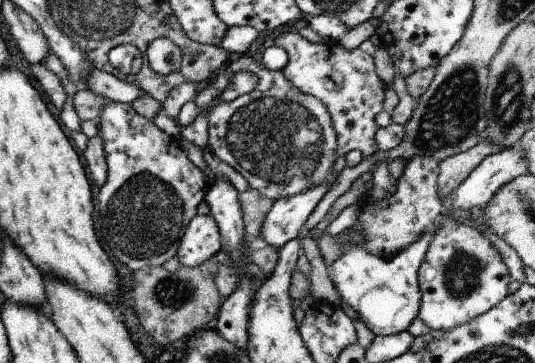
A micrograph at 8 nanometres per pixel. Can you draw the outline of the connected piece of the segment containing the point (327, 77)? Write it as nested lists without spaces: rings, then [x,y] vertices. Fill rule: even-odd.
[[[282,32],[274,36],[273,44],[288,53],[288,62],[281,70],[282,74],[300,92],[315,96],[329,110],[337,136],[337,158],[345,156],[350,150],[360,150],[363,160],[378,154],[374,135],[379,128],[375,116],[383,111],[387,87],[374,70],[372,55],[365,54],[359,47],[345,49],[339,40],[311,43],[299,32]]]

